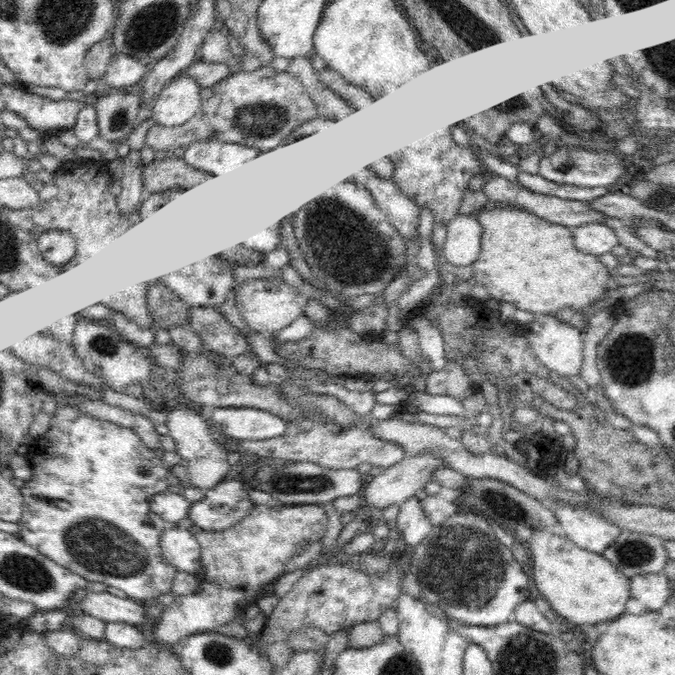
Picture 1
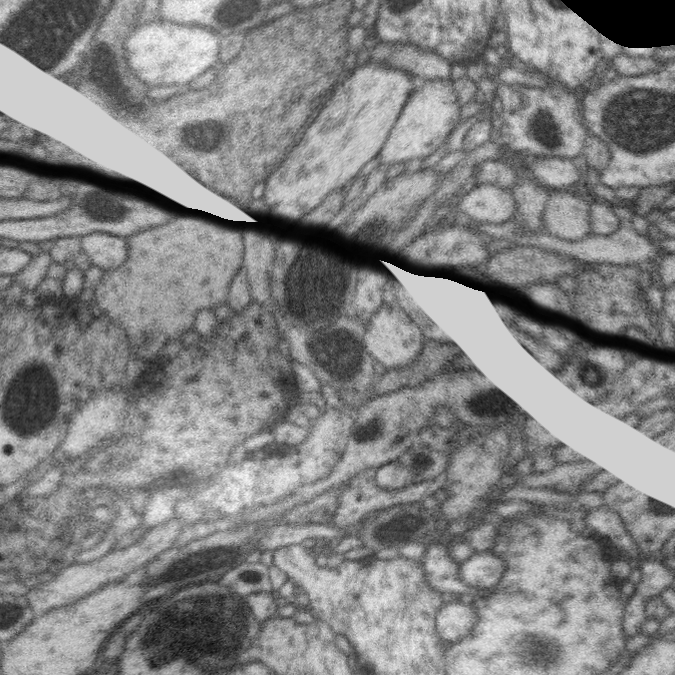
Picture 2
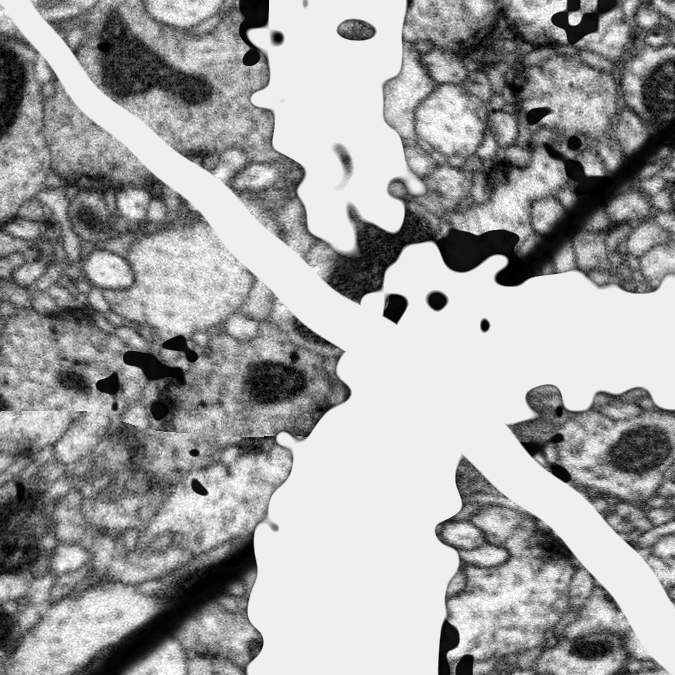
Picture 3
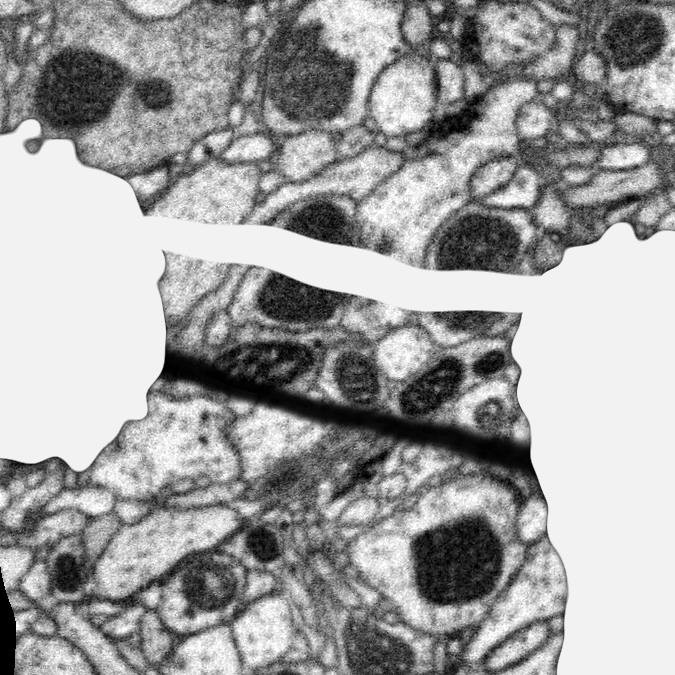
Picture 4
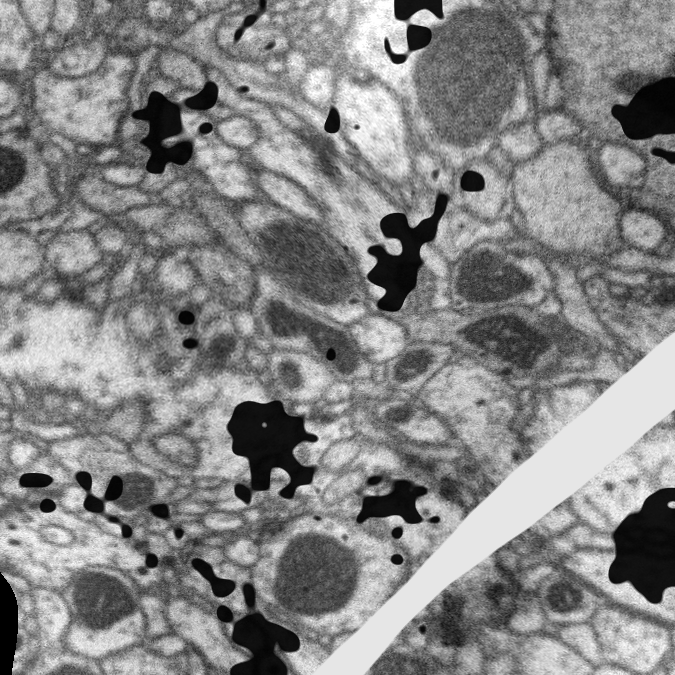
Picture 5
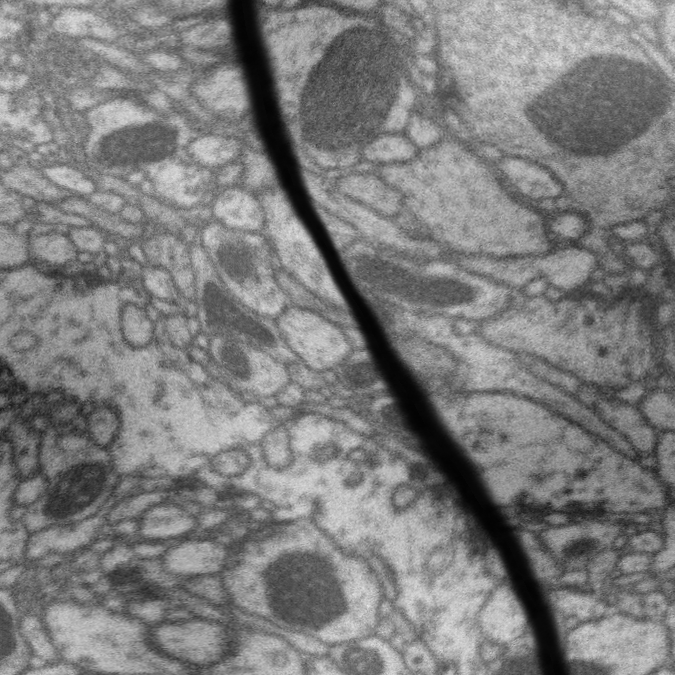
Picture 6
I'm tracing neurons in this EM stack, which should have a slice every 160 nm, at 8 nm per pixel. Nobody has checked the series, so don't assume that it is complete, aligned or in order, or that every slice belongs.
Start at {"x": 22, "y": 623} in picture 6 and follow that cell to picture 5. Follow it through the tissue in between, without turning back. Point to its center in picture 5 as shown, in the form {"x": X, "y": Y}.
{"x": 152, "y": 606}

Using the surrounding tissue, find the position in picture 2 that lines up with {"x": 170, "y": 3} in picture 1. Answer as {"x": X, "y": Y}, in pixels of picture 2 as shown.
{"x": 531, "y": 99}

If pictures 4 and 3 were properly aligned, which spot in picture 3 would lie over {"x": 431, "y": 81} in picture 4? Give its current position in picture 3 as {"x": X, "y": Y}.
{"x": 481, "y": 121}

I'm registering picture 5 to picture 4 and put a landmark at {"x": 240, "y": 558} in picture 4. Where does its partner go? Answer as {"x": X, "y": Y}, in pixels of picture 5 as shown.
{"x": 589, "y": 602}

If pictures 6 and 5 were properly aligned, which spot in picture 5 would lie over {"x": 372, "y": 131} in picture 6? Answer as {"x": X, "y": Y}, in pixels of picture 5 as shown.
{"x": 489, "y": 113}

